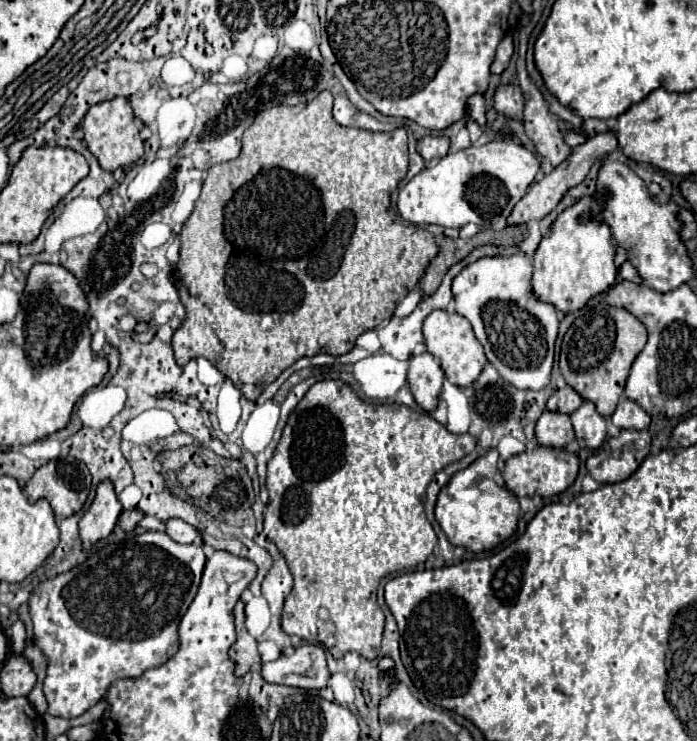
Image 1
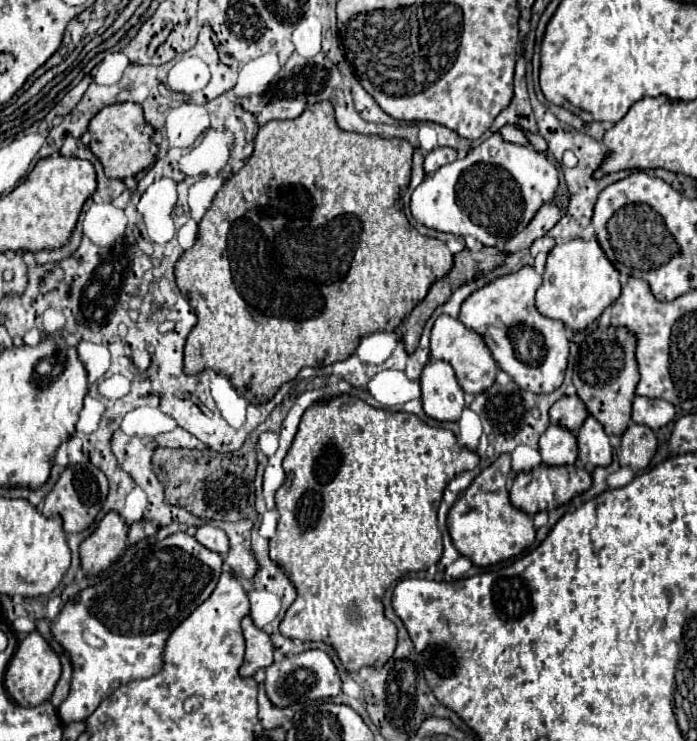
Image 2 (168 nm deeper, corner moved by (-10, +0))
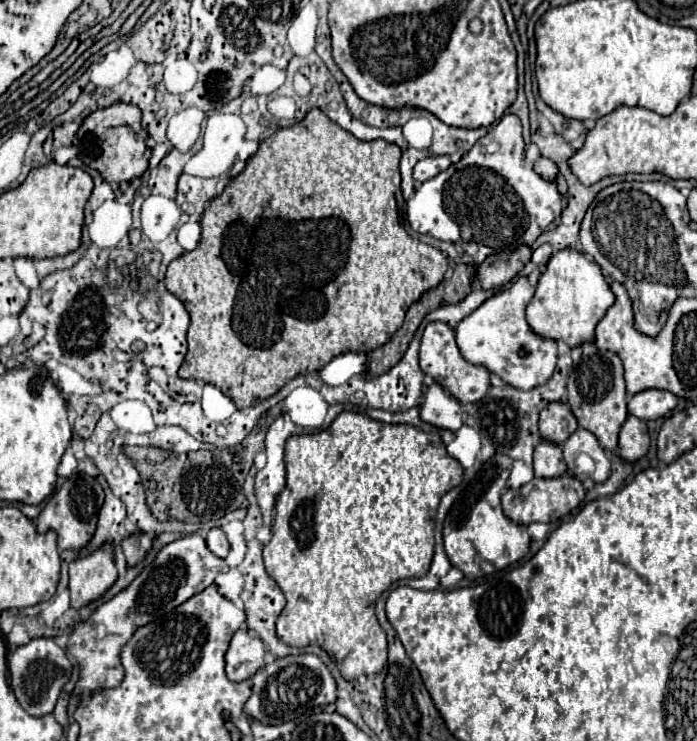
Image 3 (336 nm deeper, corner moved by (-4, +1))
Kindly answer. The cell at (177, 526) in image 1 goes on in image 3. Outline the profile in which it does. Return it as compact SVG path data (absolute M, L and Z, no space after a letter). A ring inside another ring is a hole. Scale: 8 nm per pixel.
M211 529L211 531L207 533L205 541L207 541L209 551L213 551L217 557L221 557L221 559L223 559L223 557L227 557L229 541L227 541L227 537L225 537L225 533L223 533L221 529Z

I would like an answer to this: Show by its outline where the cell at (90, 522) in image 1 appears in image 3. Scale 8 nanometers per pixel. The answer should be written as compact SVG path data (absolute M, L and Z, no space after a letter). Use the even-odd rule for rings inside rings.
M103 543L87 557L79 557L69 563L69 589L71 607L81 607L101 597L117 579L117 565L113 543Z

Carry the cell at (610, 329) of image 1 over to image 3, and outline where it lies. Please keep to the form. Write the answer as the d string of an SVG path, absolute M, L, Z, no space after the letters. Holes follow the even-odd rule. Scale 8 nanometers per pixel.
M599 349L593 355L583 355L579 365L571 369L569 383L569 405L573 415L579 421L579 427L589 429L605 449L617 447L617 435L621 425L627 419L627 397L625 397L625 381L623 381L623 365L617 353Z

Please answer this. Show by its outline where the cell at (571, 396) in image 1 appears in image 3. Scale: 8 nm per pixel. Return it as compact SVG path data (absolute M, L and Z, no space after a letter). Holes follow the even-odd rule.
M549 403L541 411L539 419L539 433L543 439L549 439L553 443L565 443L569 435L577 429L577 419L567 403Z

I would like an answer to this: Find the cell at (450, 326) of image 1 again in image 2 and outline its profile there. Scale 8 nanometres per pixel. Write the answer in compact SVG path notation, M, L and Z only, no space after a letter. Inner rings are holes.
M443 314L435 320L435 324L431 328L431 346L429 346L429 350L431 350L429 356L433 360L445 360L453 366L459 386L469 394L481 394L481 392L489 390L491 384L495 382L497 362L493 360L491 352L485 346L485 342L479 338L479 334L475 334L473 330L467 330L459 320L455 320L447 314Z

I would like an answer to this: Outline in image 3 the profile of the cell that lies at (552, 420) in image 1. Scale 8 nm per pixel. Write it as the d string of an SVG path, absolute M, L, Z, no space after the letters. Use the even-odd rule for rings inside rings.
M543 439L535 447L533 467L535 467L537 477L559 477L561 473L567 473L567 465L563 459L561 445Z

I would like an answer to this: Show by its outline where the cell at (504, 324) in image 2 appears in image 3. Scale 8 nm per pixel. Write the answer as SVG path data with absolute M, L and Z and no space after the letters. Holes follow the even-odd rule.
M519 277L511 287L491 295L471 315L467 315L459 327L455 327L457 345L461 355L473 363L483 365L491 373L499 375L505 383L517 389L533 389L543 385L553 375L557 363L557 343L553 339L537 335L525 321L525 307L531 301L535 287L527 277Z

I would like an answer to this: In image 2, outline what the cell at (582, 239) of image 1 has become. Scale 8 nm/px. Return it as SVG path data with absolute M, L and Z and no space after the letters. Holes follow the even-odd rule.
M571 240L549 252L543 284L535 296L535 306L543 316L561 320L573 332L583 332L603 314L607 306L619 298L619 294L619 272L605 258L597 240Z

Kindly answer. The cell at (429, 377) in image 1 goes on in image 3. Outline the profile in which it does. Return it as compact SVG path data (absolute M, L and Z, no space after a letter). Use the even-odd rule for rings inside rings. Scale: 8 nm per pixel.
M439 381L427 385L423 397L425 401L421 405L421 419L425 423L449 431L457 431L463 425L463 411L459 401Z

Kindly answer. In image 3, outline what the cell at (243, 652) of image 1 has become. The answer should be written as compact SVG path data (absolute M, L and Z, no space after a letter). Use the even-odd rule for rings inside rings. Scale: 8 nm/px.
M245 629L235 631L229 651L225 655L225 671L231 681L249 679L257 669L265 665L263 641Z

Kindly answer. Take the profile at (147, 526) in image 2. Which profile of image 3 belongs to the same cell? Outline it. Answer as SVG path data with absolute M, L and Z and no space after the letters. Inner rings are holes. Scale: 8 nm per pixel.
M136 532L133 535L127 535L121 543L123 553L127 557L129 565L139 563L152 547L152 539L143 532Z

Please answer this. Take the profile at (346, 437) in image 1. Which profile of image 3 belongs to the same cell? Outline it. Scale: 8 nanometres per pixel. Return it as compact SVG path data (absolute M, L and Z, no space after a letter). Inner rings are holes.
M343 411L333 419L333 423L327 429L315 431L315 433L301 433L301 435L291 435L285 445L285 465L287 465L287 485L285 489L277 495L275 501L275 519L271 525L273 539L265 545L263 549L263 559L265 559L265 569L267 573L277 581L281 591L285 593L287 605L277 617L277 637L293 647L305 647L305 645L319 645L323 647L335 661L345 679L355 679L359 675L371 675L379 673L385 663L387 663L387 637L385 631L381 629L373 605L379 599L379 595L389 589L391 583L403 579L403 577L423 577L429 571L431 559L433 559L433 517L437 511L437 505L441 497L453 489L455 485L461 483L463 479L463 467L457 459L447 455L445 443L441 441L439 433L427 433L417 427L409 427L405 423L389 425L371 419L367 413L361 411Z

